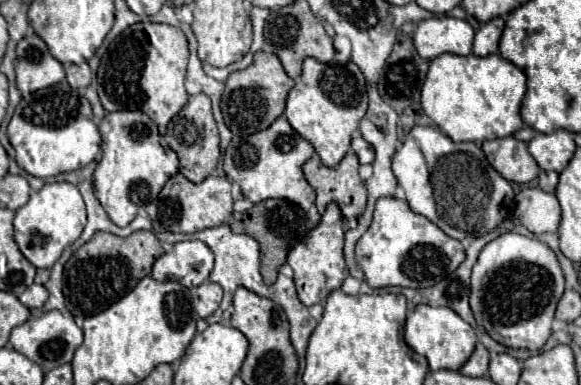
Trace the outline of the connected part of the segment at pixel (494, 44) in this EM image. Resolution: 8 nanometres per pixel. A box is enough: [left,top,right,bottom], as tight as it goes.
[473,17,505,57]

